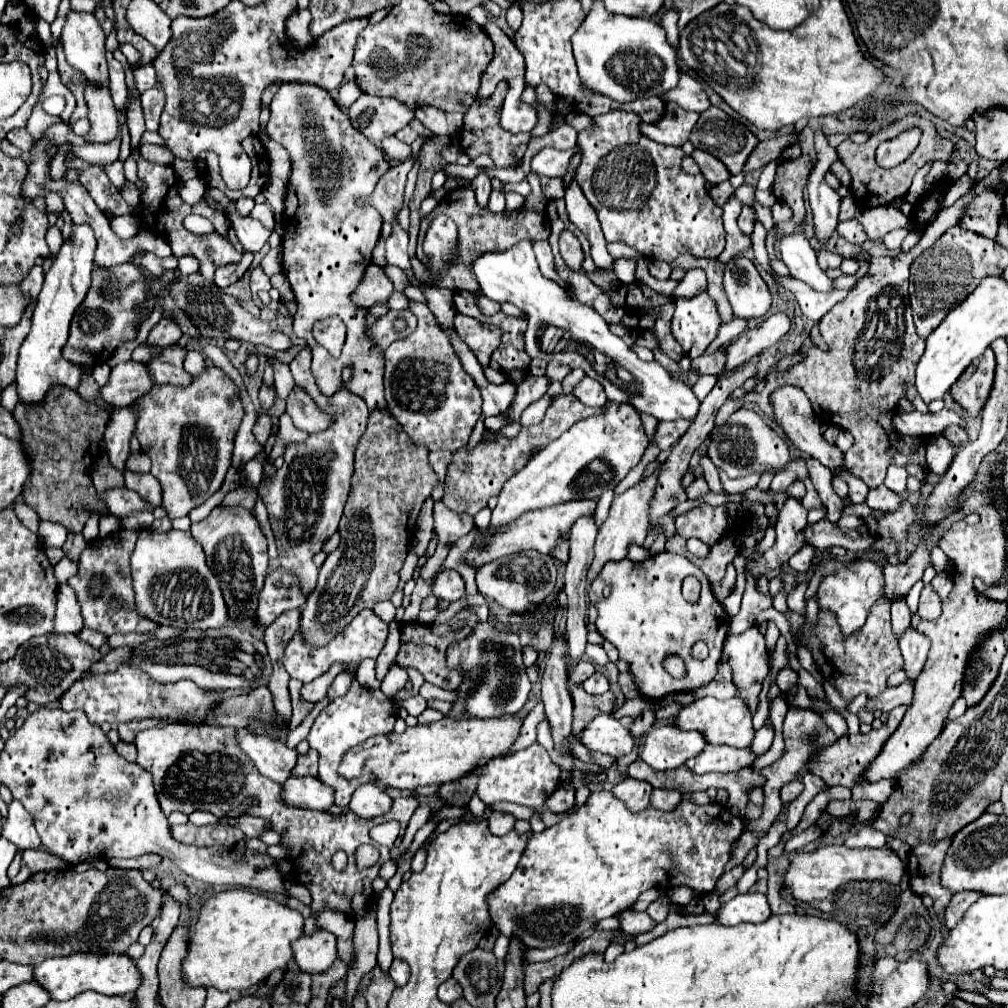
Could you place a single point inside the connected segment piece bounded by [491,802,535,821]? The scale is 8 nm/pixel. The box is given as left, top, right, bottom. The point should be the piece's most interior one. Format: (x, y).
(519, 812)

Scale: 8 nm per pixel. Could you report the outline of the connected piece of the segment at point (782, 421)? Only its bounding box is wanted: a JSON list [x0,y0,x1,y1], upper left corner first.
[773,386,847,474]

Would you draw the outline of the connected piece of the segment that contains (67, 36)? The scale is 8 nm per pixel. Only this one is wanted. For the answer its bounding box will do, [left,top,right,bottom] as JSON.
[61,10,109,86]

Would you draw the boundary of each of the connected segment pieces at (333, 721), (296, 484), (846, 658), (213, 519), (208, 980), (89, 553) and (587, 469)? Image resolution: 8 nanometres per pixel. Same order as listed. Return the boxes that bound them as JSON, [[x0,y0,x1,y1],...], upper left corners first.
[[309,682,395,808],[259,349,369,594],[803,597,903,700],[191,504,267,634],[181,890,303,992],[67,530,157,636],[491,402,649,526]]

